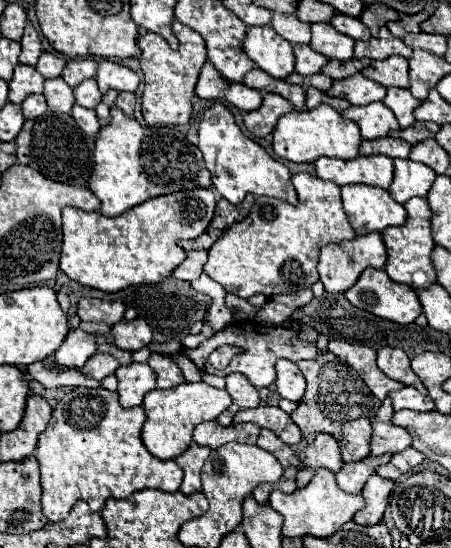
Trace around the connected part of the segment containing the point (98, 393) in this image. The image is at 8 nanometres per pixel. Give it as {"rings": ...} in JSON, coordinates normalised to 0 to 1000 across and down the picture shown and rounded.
{"rings":[[[180,704],[149,715],[126,734],[113,770],[100,781],[100,788],[86,792],[86,807],[78,818],[78,836],[86,839],[86,858],[91,858],[95,938],[113,953],[131,953],[153,938],[153,931],[175,909],[193,912],[202,931],[220,934],[237,909],[282,909],[295,898],[308,898],[322,891],[392,898],[401,887],[406,858],[384,839],[353,839],[322,818],[322,810],[313,807],[317,774],[322,774],[317,741],[268,745],[259,715],[246,715],[233,708],[180,708]]]}

